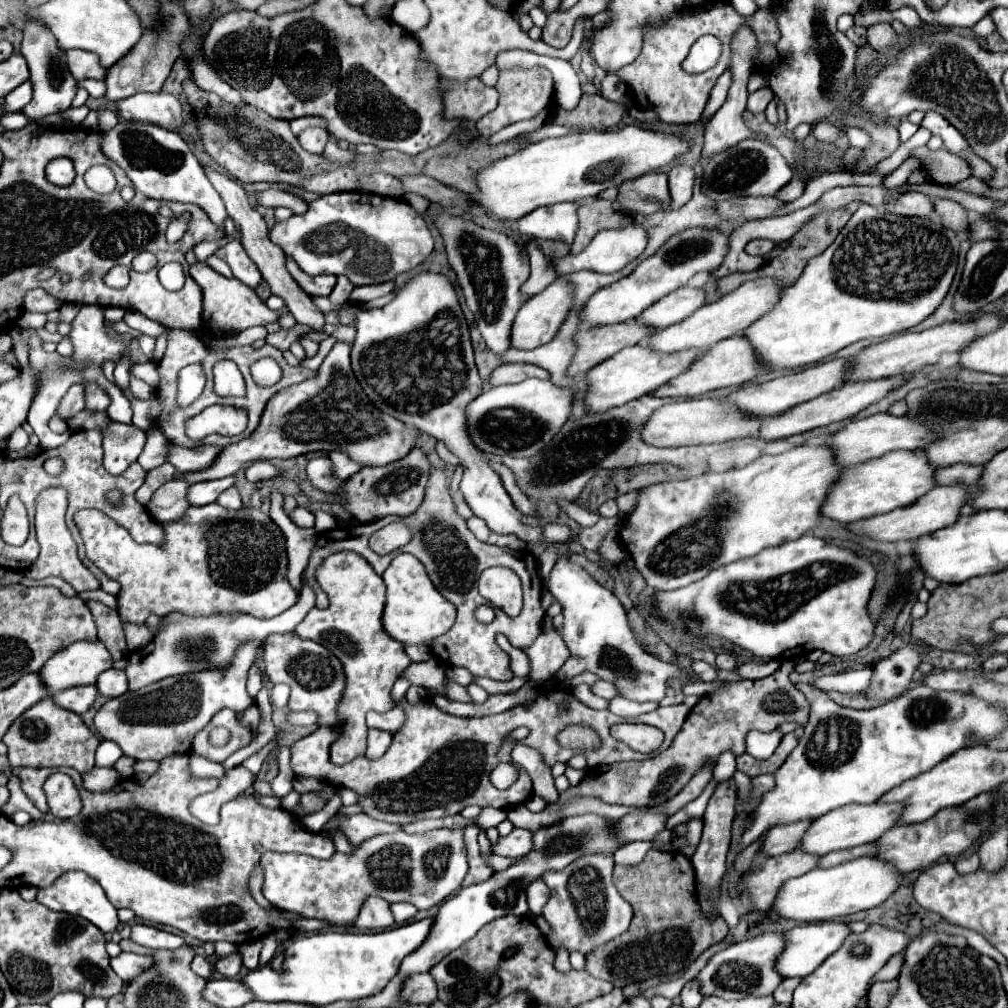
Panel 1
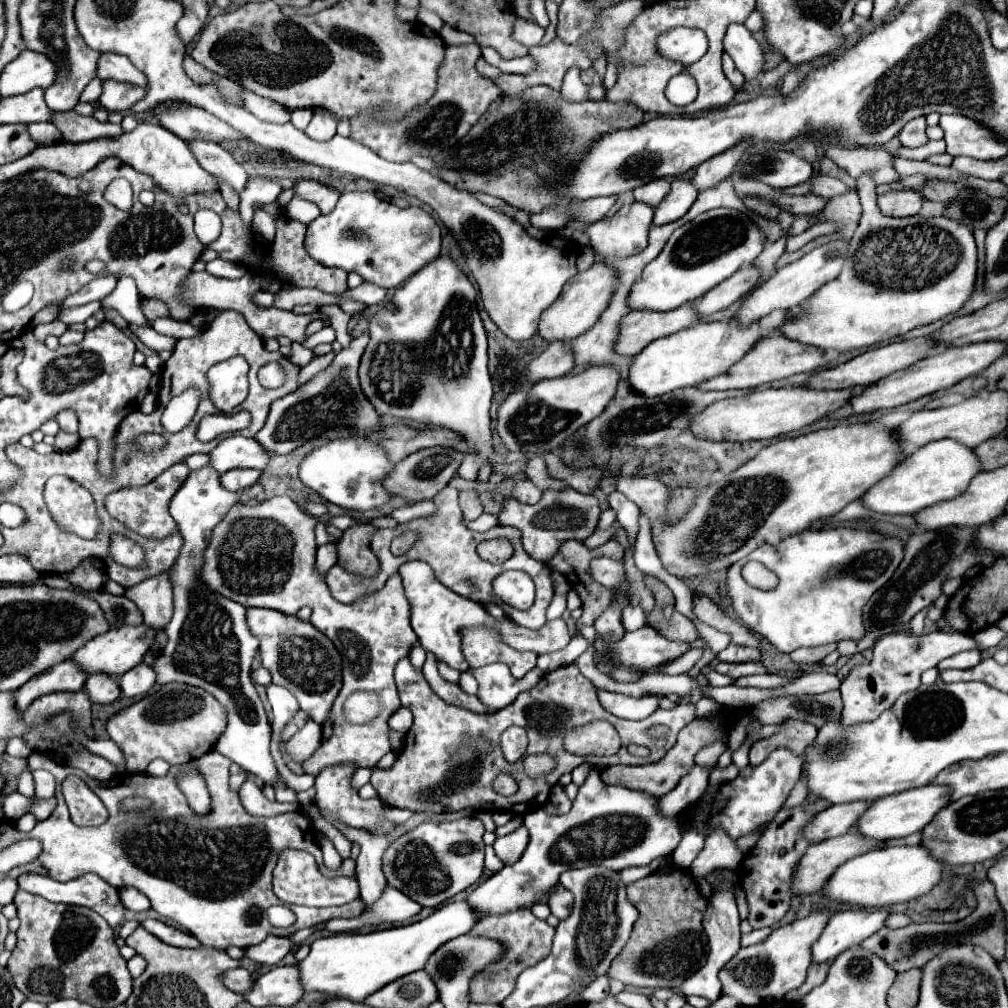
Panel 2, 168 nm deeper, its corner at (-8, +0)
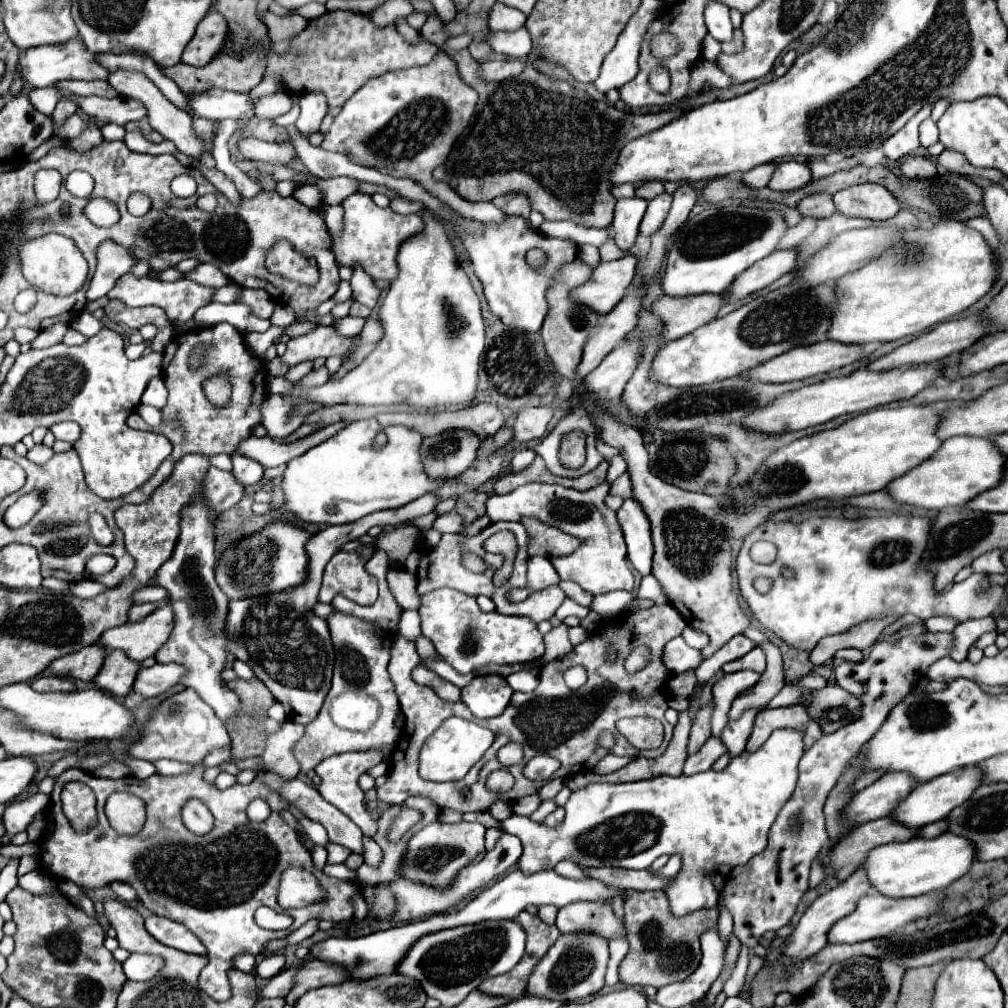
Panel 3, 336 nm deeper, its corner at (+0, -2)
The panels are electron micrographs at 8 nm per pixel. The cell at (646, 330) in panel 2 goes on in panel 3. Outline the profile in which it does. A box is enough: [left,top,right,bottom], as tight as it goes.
[653,291,727,339]

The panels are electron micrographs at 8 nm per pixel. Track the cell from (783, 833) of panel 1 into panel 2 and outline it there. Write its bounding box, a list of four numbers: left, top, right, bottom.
[803,801,869,843]

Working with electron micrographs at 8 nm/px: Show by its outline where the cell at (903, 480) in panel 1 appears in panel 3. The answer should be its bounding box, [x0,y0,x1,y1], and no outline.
[889,437,1005,509]

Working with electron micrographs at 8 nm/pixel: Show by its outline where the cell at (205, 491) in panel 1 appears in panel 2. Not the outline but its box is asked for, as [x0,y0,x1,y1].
[221,469,261,491]

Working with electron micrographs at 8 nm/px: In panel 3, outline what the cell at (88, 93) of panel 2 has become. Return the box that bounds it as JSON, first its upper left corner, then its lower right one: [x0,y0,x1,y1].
[51,99,77,123]

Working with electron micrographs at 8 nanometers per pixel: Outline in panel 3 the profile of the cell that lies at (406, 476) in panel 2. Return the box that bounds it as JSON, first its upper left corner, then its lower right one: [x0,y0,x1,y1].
[421,431,481,477]

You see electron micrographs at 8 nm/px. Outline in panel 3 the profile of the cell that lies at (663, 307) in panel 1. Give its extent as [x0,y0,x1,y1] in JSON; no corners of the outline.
[729,249,797,301]

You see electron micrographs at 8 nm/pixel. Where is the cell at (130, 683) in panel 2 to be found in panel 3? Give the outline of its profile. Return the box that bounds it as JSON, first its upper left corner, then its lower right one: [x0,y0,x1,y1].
[133,663,185,697]

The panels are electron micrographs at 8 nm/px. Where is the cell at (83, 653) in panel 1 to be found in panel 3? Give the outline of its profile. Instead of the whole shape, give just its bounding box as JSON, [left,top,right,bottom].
[99,603,173,661]

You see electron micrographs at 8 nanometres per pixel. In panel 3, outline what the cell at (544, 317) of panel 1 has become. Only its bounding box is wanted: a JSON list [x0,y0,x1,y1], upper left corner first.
[573,255,637,315]

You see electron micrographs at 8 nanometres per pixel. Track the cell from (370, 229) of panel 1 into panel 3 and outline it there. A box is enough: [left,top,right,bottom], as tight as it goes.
[333,193,423,281]

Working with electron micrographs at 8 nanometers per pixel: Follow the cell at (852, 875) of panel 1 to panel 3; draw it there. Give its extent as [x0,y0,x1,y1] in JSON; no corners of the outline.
[863,831,977,897]

